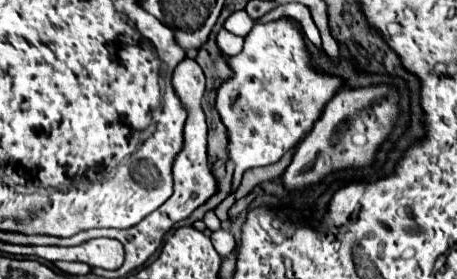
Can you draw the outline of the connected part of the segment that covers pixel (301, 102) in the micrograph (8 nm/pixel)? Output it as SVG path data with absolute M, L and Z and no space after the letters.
M277 20L269 24L257 24L245 36L245 48L241 54L227 58L233 68L233 78L229 78L217 94L217 110L223 118L223 124L229 130L229 158L235 162L235 172L243 174L249 168L269 166L281 160L281 156L293 148L319 120L323 106L331 100L337 88L343 86L341 78L317 74L309 66L309 54L303 42L303 32L295 20Z

